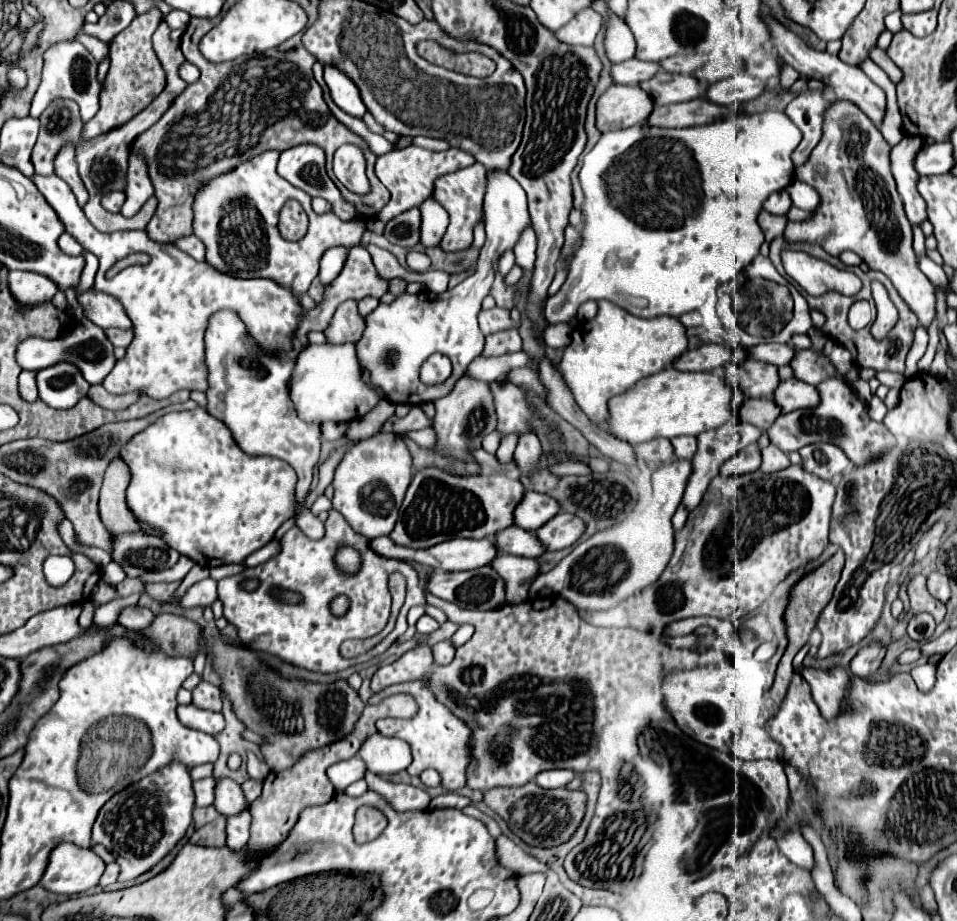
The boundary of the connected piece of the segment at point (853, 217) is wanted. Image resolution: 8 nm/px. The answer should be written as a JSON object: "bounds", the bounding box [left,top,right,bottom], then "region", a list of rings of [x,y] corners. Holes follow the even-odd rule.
{"bounds":[785,99,935,327],"region":[[[843,99],[833,101],[825,111],[821,141],[811,151],[807,163],[801,165],[799,169],[795,169],[797,181],[803,181],[803,183],[819,189],[823,205],[819,205],[819,213],[813,213],[813,217],[809,221],[787,223],[785,239],[787,241],[817,243],[831,255],[839,255],[843,251],[855,251],[869,265],[869,269],[881,271],[891,279],[891,283],[895,285],[899,295],[915,311],[919,323],[923,327],[929,327],[929,323],[935,315],[935,287],[917,267],[917,255],[913,251],[911,223],[907,221],[907,215],[903,211],[903,201],[897,193],[897,185],[895,185],[895,179],[891,173],[889,149],[891,147],[883,139],[881,131],[873,125],[873,121],[857,105],[853,105],[851,101],[843,101]],[[839,171],[843,171],[847,185],[837,185],[839,183]]]}

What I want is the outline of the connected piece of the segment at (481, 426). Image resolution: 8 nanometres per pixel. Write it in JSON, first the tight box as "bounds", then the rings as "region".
{"bounds":[433,377,495,463],"region":[[[461,377],[449,395],[435,401],[435,409],[437,413],[433,417],[433,429],[437,441],[433,451],[441,457],[453,457],[463,463],[475,463],[471,451],[479,449],[483,435],[495,429],[495,407],[491,403],[489,383],[475,381],[471,377]]]}

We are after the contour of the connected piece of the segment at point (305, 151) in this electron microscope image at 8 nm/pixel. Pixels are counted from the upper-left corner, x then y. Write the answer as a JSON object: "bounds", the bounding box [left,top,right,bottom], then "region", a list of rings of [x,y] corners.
{"bounds":[277,143,357,221],"region":[[[303,143],[283,151],[277,173],[311,197],[327,199],[333,205],[333,213],[343,221],[349,221],[357,215],[355,209],[343,201],[339,189],[329,179],[325,171],[325,151],[319,145]]]}

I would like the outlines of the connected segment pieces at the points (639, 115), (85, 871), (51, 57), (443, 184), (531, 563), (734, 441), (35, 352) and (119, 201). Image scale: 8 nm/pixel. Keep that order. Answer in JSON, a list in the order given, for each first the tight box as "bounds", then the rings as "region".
[{"bounds":[597,85,655,133],"region":[[[611,85],[597,101],[597,129],[601,133],[645,123],[655,103],[647,91],[633,85]]]},{"bounds":[41,843,105,895],"region":[[[65,843],[51,853],[51,865],[43,875],[41,885],[53,893],[79,895],[99,885],[105,873],[105,861],[93,849],[81,849]]]},{"bounds":[31,41,101,121],"region":[[[75,41],[53,45],[45,53],[43,81],[31,103],[31,117],[39,117],[47,109],[47,105],[51,105],[57,99],[73,99],[79,105],[85,121],[95,117],[95,113],[99,111],[99,93],[101,93],[101,81],[97,79],[97,67],[99,67],[99,63],[87,51],[85,45],[75,43]]]},{"bounds":[433,163,487,251],"region":[[[477,163],[463,169],[463,171],[447,173],[447,175],[443,175],[435,181],[433,197],[435,197],[437,203],[441,203],[441,207],[449,213],[449,219],[451,219],[447,233],[443,235],[443,241],[441,241],[441,247],[445,251],[463,251],[463,249],[471,247],[473,227],[481,217],[485,187],[487,187],[487,171],[483,169],[483,165],[477,165]]]},{"bounds":[491,553,539,603],"region":[[[501,553],[491,567],[507,581],[507,603],[523,603],[529,597],[529,587],[539,575],[539,561],[527,557],[511,557]]]},{"bounds":[681,421,761,511],"region":[[[731,421],[731,423],[725,423],[725,425],[719,427],[719,429],[711,429],[711,431],[701,433],[701,435],[697,437],[699,449],[697,449],[693,461],[691,461],[693,471],[691,471],[691,477],[689,477],[689,481],[687,481],[687,487],[685,487],[685,493],[683,493],[683,501],[681,501],[683,507],[685,507],[687,511],[693,511],[693,509],[701,503],[701,499],[703,499],[709,483],[711,483],[711,477],[719,475],[721,465],[723,465],[727,459],[731,459],[735,453],[739,453],[741,449],[745,449],[751,441],[757,441],[759,435],[761,435],[761,429],[755,429],[753,425],[743,423],[743,421]]]},{"bounds":[17,319,117,385],"region":[[[83,319],[81,323],[75,325],[75,329],[63,337],[63,339],[39,339],[39,337],[31,337],[27,341],[23,341],[23,345],[19,345],[19,355],[17,361],[23,369],[31,369],[31,371],[41,371],[49,365],[55,365],[57,361],[71,361],[75,363],[81,371],[83,377],[91,383],[91,385],[99,385],[109,371],[115,367],[117,359],[113,355],[113,345],[107,339],[105,331],[99,329],[97,325],[91,325],[91,321]]]},{"bounds":[103,191,125,213],"region":[[[111,191],[103,197],[103,207],[111,213],[119,213],[123,203],[125,203],[125,193],[121,193],[121,191]]]}]

